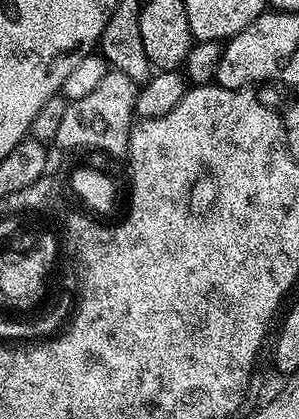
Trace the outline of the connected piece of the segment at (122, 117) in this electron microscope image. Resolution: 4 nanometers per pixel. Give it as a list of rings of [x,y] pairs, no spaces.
[[[107,70],[104,79],[86,97],[67,103],[53,143],[62,148],[91,148],[94,152],[125,157],[130,150],[130,129],[136,123],[134,107],[139,87],[128,74]]]

